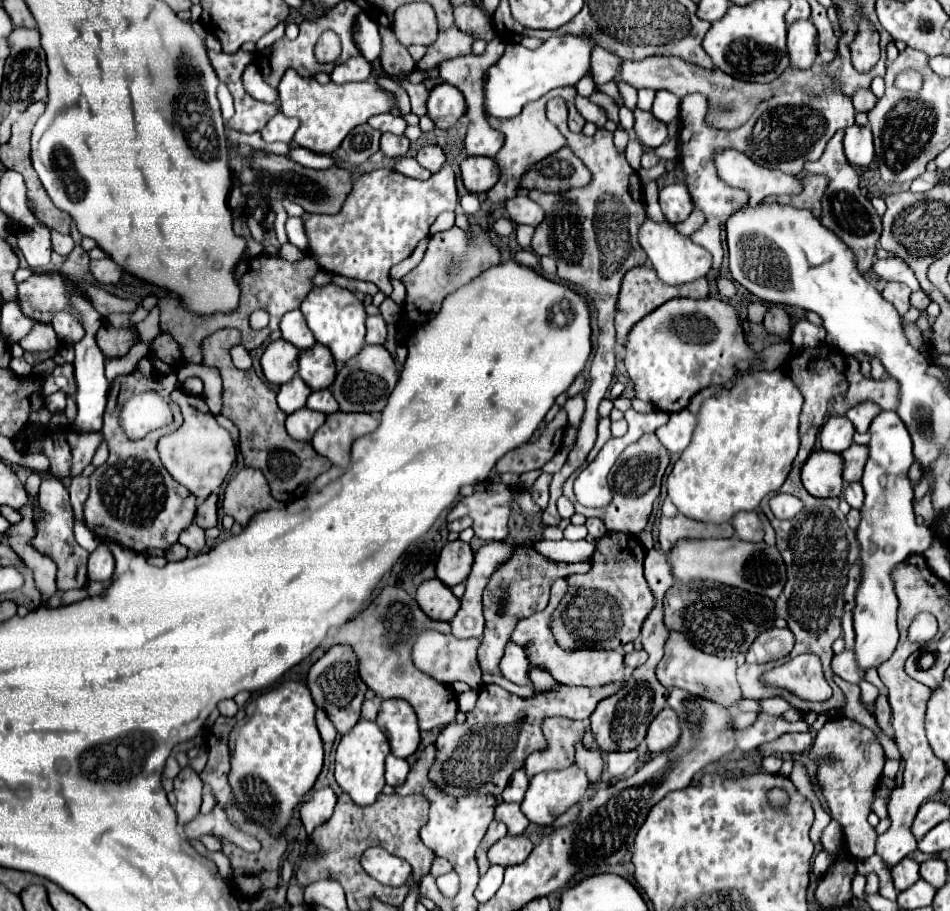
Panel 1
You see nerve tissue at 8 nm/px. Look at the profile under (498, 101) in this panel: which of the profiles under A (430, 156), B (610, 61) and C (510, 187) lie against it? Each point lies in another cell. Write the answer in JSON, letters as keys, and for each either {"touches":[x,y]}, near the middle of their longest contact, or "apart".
{"A":"apart","B":{"touches":[590,56]},"C":{"touches":[503,118]}}

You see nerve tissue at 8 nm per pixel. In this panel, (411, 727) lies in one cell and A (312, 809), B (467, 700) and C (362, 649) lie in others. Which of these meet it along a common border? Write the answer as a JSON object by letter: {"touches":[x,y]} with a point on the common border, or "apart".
{"A":"apart","B":"apart","C":{"touches":[411,706]}}

